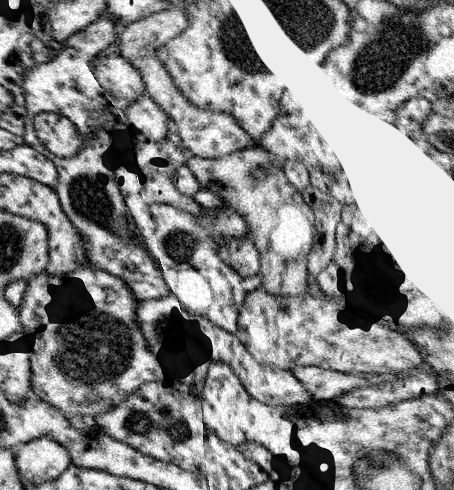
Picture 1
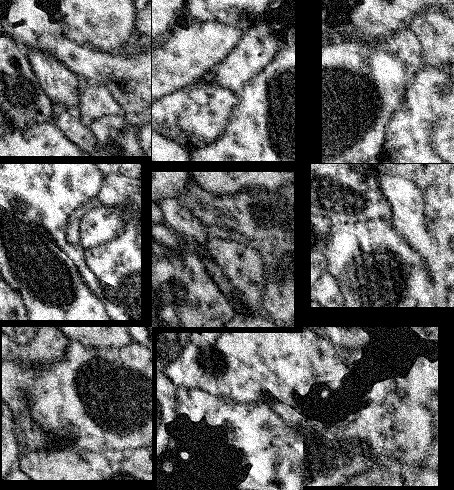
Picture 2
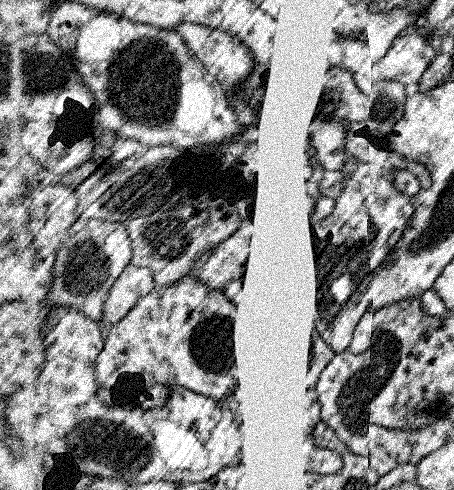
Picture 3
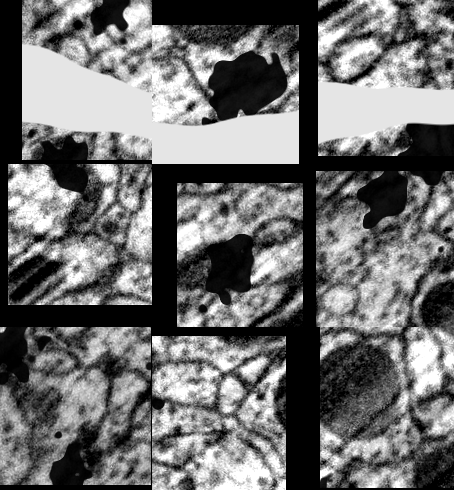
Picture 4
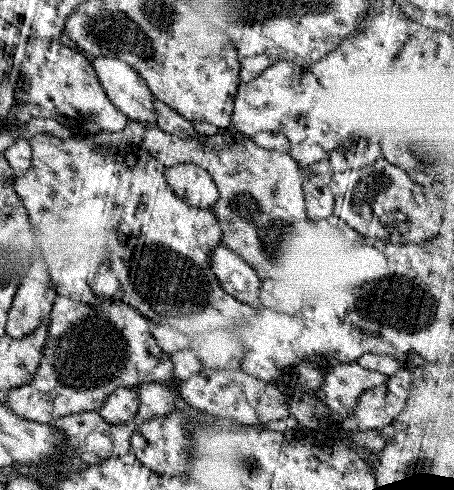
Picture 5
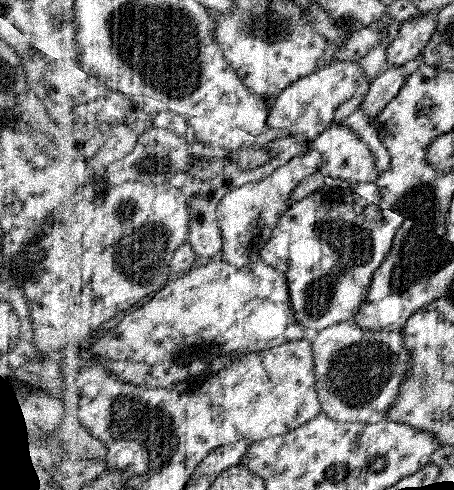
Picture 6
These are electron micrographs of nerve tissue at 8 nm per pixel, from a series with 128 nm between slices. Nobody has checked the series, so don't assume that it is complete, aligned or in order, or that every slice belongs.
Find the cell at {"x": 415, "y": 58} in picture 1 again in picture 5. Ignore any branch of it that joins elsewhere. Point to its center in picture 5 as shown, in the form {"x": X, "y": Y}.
{"x": 285, "y": 99}

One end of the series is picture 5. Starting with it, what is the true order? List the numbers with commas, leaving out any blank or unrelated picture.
5, 4, 1, 6, 2, 3

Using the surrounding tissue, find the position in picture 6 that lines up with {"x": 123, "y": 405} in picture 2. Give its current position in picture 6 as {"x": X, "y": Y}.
{"x": 354, "y": 378}

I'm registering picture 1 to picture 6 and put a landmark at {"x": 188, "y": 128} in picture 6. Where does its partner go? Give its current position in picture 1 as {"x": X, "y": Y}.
{"x": 389, "y": 105}

